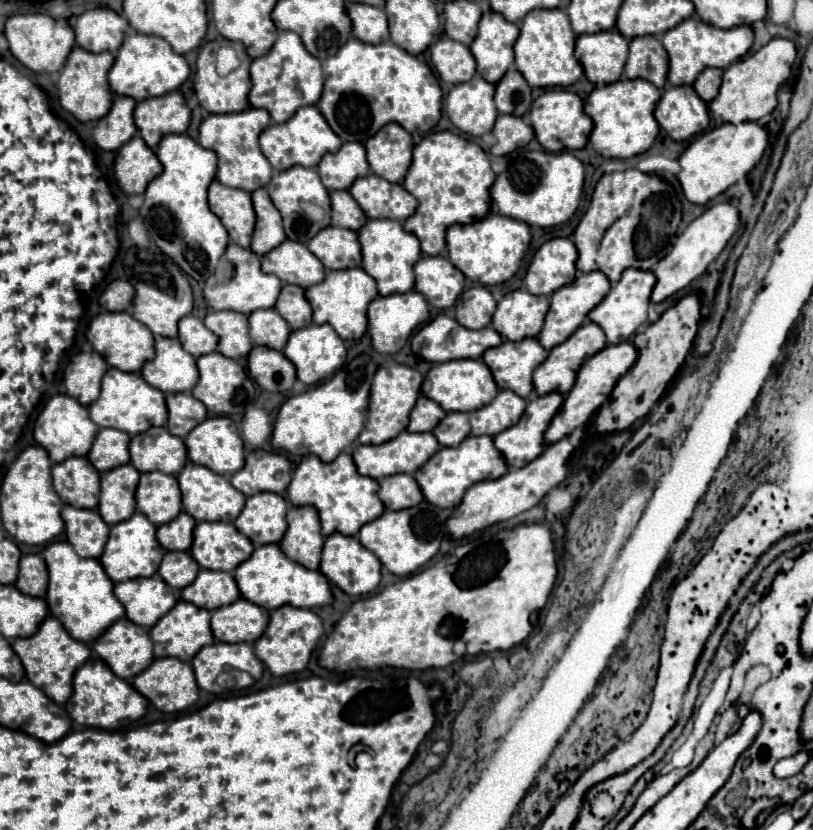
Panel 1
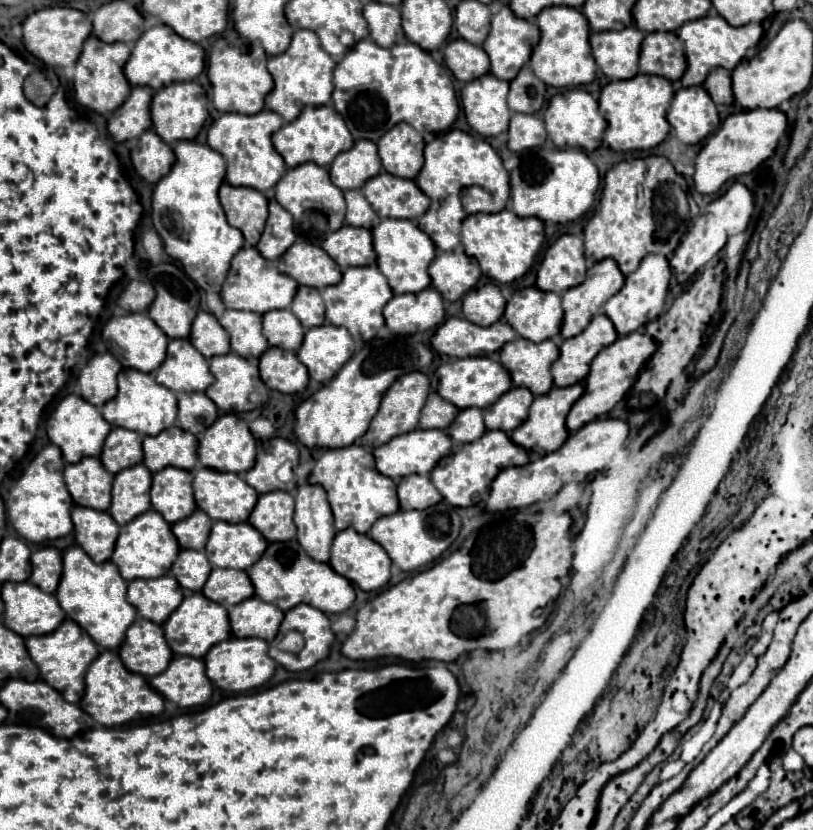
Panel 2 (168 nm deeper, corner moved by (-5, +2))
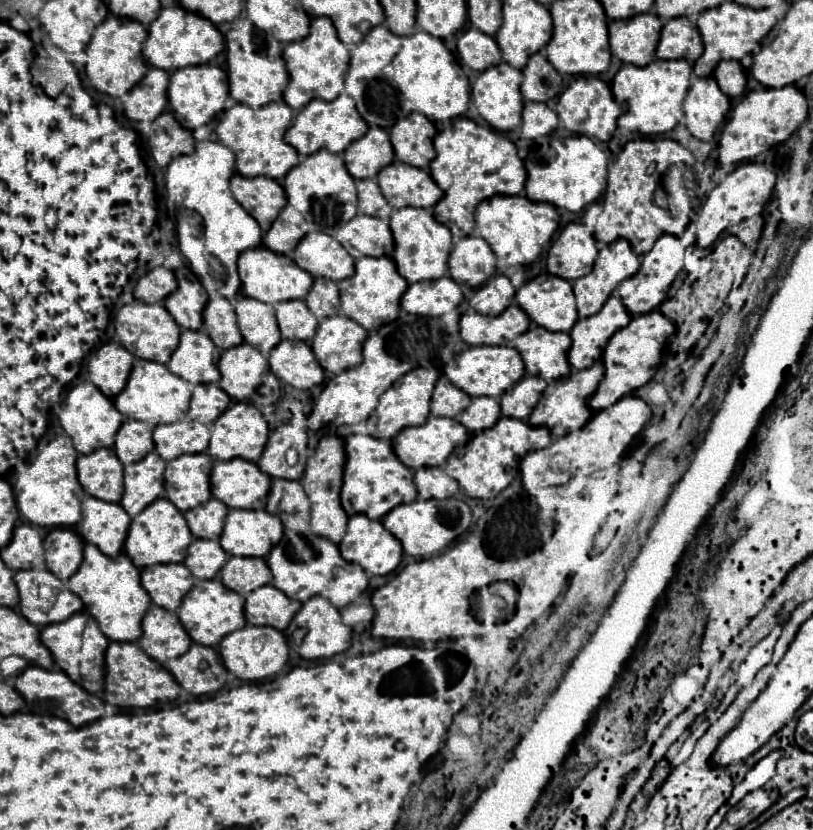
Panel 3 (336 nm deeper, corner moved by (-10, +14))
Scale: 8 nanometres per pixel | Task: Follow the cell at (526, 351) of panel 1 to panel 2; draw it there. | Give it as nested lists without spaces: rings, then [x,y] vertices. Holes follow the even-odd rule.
[[[516,338],[500,350],[502,366],[512,374],[512,384],[528,388],[534,396],[546,394],[554,386],[550,366],[556,362],[560,350],[554,340],[530,342]]]

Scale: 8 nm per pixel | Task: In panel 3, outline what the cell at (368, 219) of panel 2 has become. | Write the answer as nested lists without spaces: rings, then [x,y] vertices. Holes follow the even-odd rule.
[[[361,178],[355,182],[357,188],[357,210],[375,218],[387,220],[391,216],[391,206],[379,194],[377,184],[371,178]]]

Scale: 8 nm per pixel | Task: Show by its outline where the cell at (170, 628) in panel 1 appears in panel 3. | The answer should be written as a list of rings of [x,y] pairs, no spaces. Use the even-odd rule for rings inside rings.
[[[217,578],[213,580],[195,580],[191,590],[183,596],[183,602],[177,610],[177,616],[193,642],[201,646],[215,646],[225,634],[239,630],[245,624],[243,618],[243,600],[239,594],[227,590]]]

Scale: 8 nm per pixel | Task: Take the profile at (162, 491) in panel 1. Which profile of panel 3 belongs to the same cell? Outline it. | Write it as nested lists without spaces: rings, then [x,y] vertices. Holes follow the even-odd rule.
[[[181,454],[167,462],[163,488],[181,512],[191,510],[209,498],[209,470],[207,454]]]

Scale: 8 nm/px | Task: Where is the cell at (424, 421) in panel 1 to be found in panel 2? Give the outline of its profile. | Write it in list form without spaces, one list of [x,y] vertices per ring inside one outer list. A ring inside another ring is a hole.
[[[432,392],[422,408],[420,428],[438,428],[444,430],[458,416],[458,408],[452,402],[446,402],[440,394]]]

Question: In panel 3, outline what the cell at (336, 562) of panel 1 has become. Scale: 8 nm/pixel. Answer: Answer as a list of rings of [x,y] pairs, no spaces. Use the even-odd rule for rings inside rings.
[[[355,514],[347,522],[347,532],[339,544],[345,560],[361,564],[369,574],[385,576],[393,572],[401,560],[399,542],[383,528],[379,520]]]

